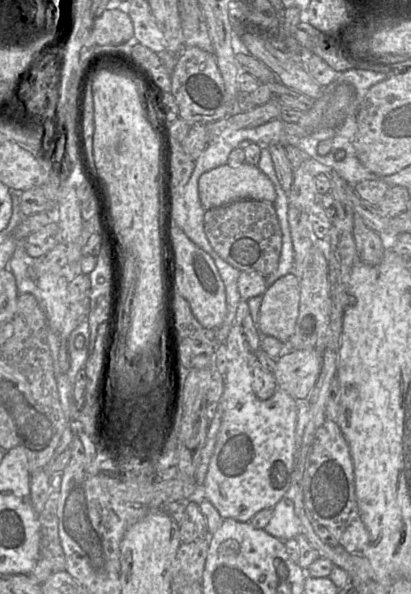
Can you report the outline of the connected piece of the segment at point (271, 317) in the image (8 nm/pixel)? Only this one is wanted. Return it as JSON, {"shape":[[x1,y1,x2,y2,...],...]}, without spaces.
{"shape":[[289,273,262,296,257,328,262,336,271,336,287,344,294,333,299,314,300,280]]}

